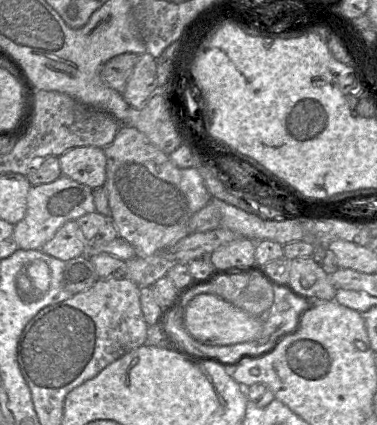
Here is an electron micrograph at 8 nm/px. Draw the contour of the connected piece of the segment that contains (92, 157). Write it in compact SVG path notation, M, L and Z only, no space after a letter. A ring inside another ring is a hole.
M76 147L59 157L62 175L92 189L102 187L106 181L106 156L103 148Z

